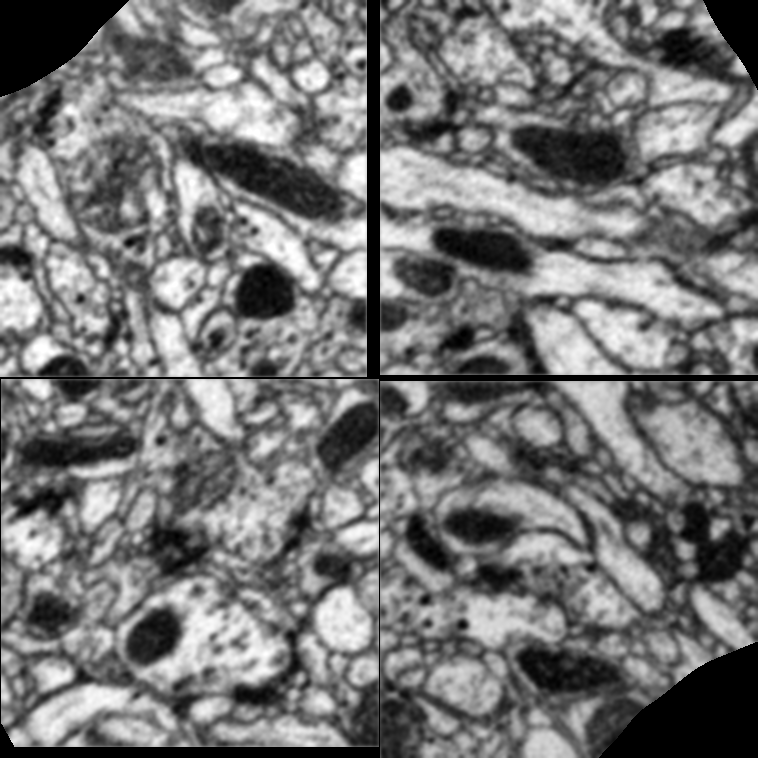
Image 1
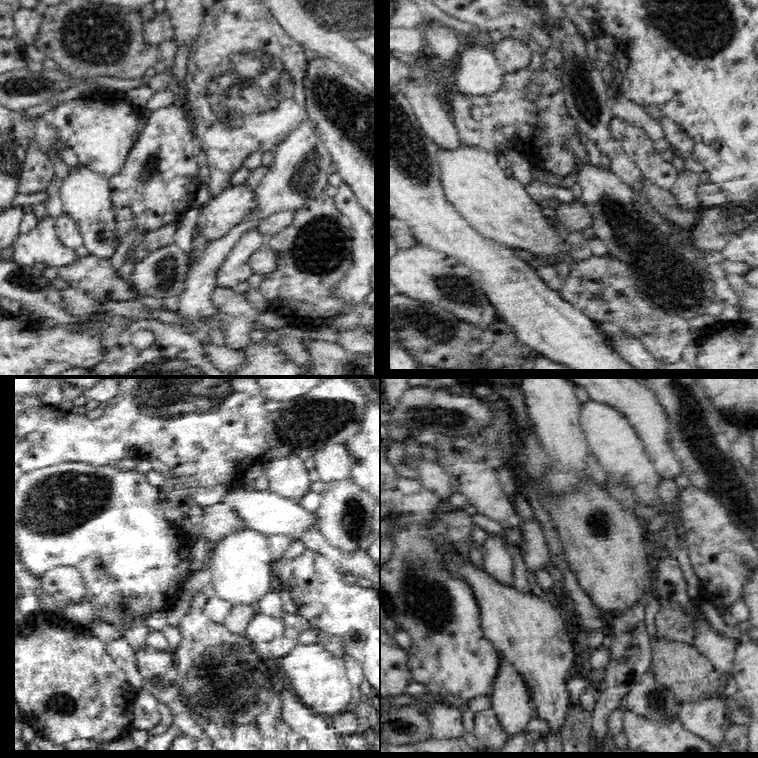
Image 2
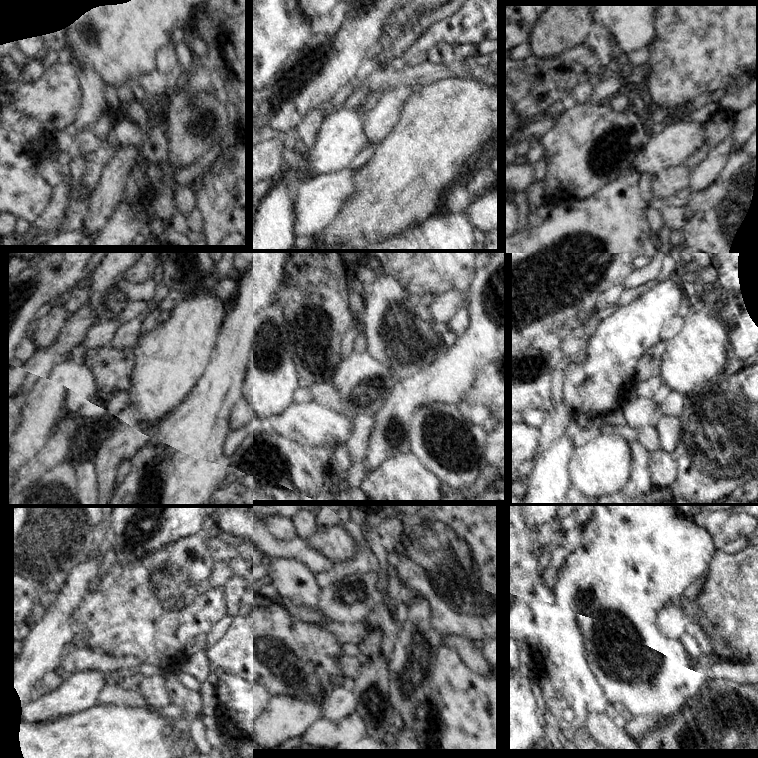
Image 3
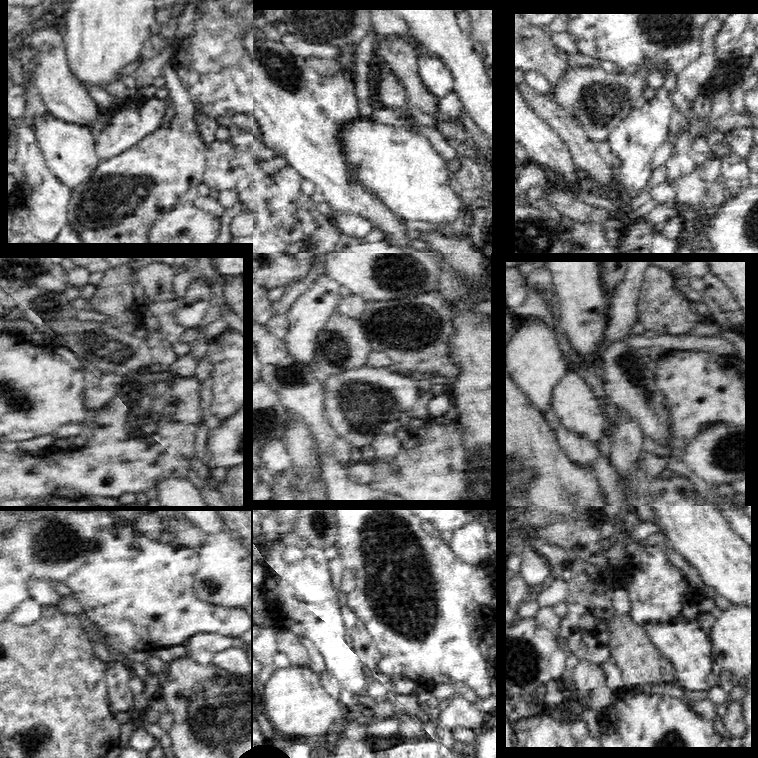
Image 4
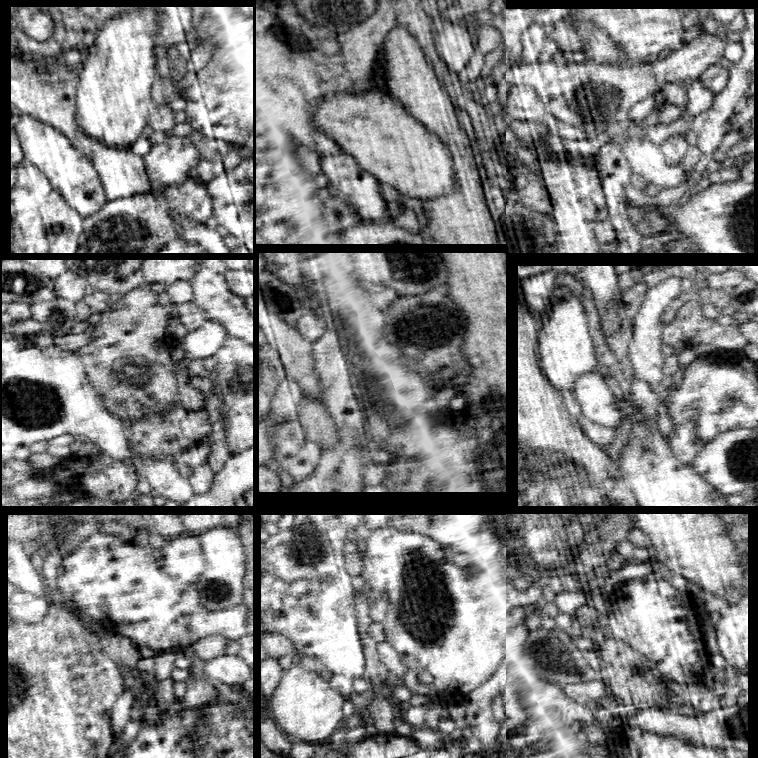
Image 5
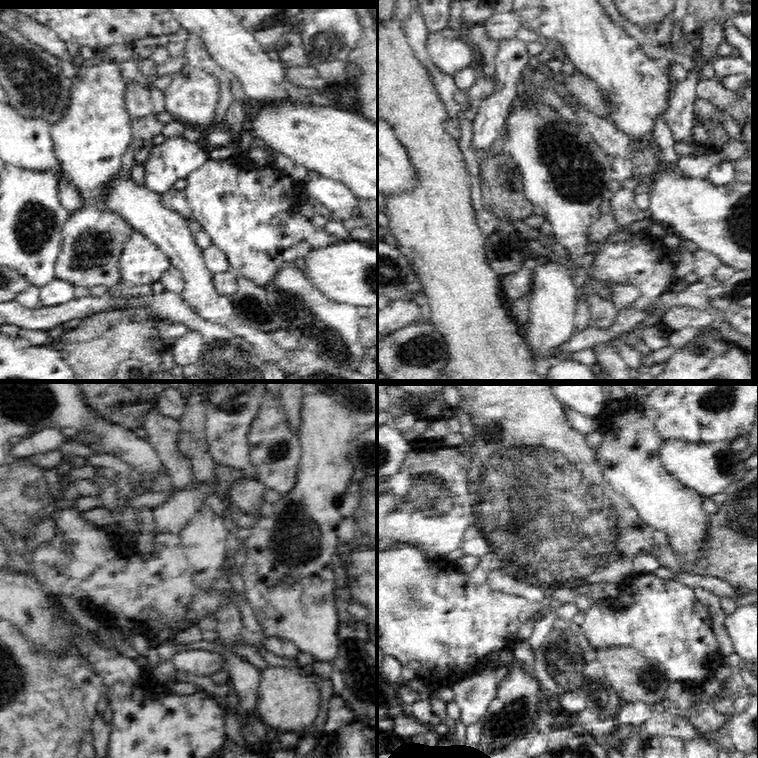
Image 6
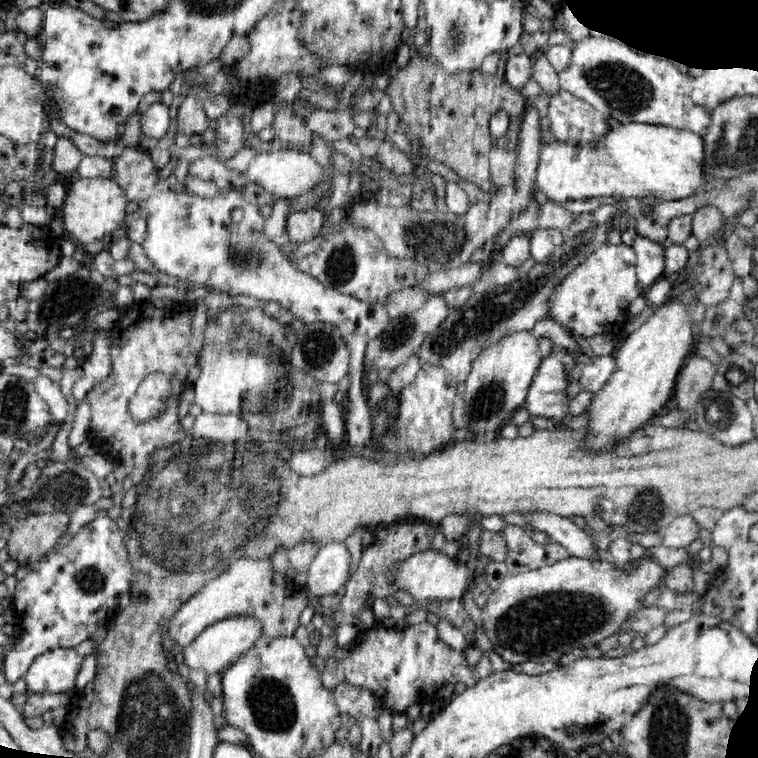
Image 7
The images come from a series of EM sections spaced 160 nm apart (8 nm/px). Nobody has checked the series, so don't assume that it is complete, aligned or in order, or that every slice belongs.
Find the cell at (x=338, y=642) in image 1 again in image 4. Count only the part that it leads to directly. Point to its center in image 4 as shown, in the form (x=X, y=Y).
(x=224, y=580)

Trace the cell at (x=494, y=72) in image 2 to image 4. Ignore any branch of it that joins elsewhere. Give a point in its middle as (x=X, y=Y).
(x=437, y=77)

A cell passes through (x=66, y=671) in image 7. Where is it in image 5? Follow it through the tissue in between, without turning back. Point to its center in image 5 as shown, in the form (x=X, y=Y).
(x=741, y=633)

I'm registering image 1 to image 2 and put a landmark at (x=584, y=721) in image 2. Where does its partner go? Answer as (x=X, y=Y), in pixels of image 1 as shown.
(x=726, y=586)

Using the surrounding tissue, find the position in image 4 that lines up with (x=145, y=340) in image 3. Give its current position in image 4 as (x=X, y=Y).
(x=459, y=168)

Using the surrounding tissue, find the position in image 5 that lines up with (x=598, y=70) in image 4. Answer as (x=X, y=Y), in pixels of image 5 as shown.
(x=590, y=67)

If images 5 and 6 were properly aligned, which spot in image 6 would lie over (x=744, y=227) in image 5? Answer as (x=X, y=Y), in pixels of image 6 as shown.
(x=743, y=225)

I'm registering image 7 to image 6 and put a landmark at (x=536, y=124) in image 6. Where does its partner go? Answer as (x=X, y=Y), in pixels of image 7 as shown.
(x=580, y=606)

